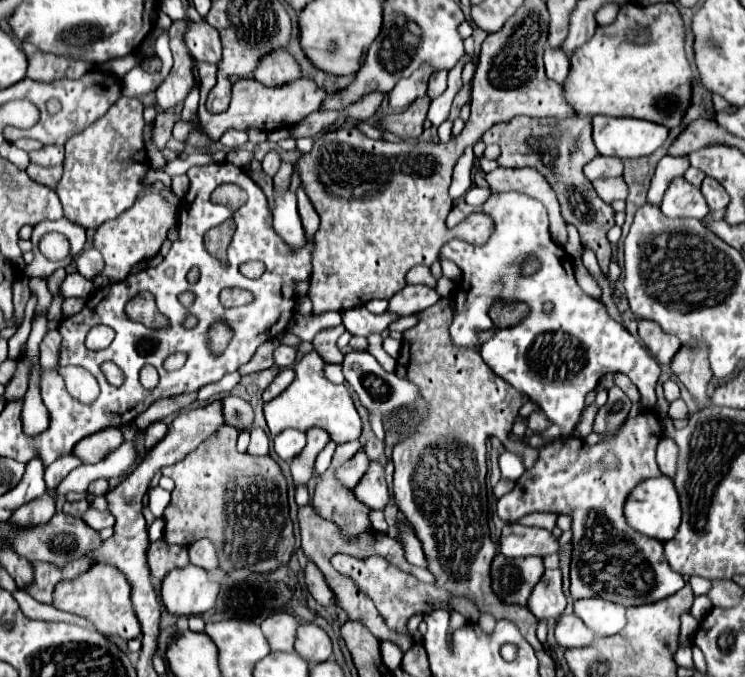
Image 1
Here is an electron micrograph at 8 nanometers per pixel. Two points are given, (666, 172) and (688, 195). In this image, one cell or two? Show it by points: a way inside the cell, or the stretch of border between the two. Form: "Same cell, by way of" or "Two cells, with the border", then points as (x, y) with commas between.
Two cells, with the border (660, 207), (665, 196), (665, 191), (667, 191), (667, 189), (669, 188), (671, 181), (673, 181), (673, 179), (678, 179), (679, 177), (684, 177)

